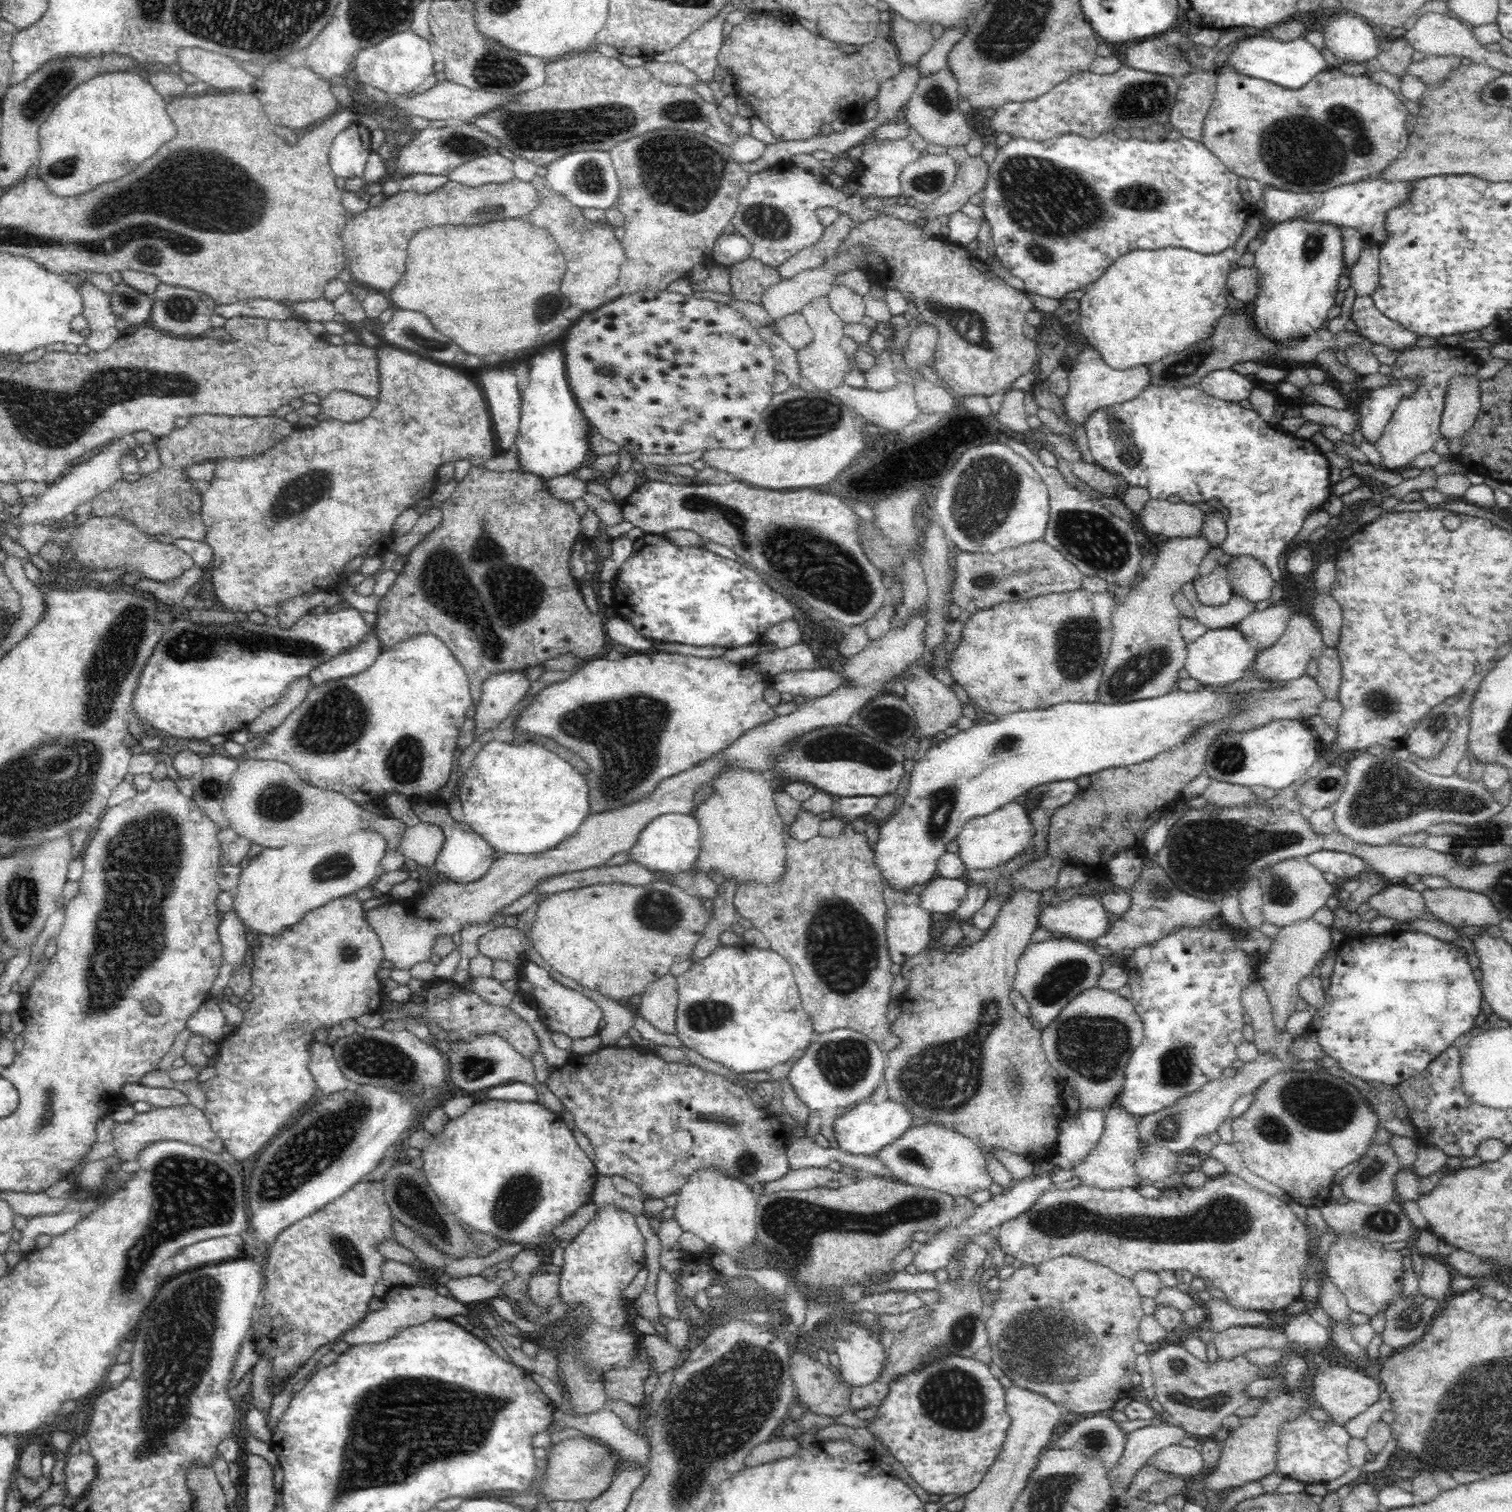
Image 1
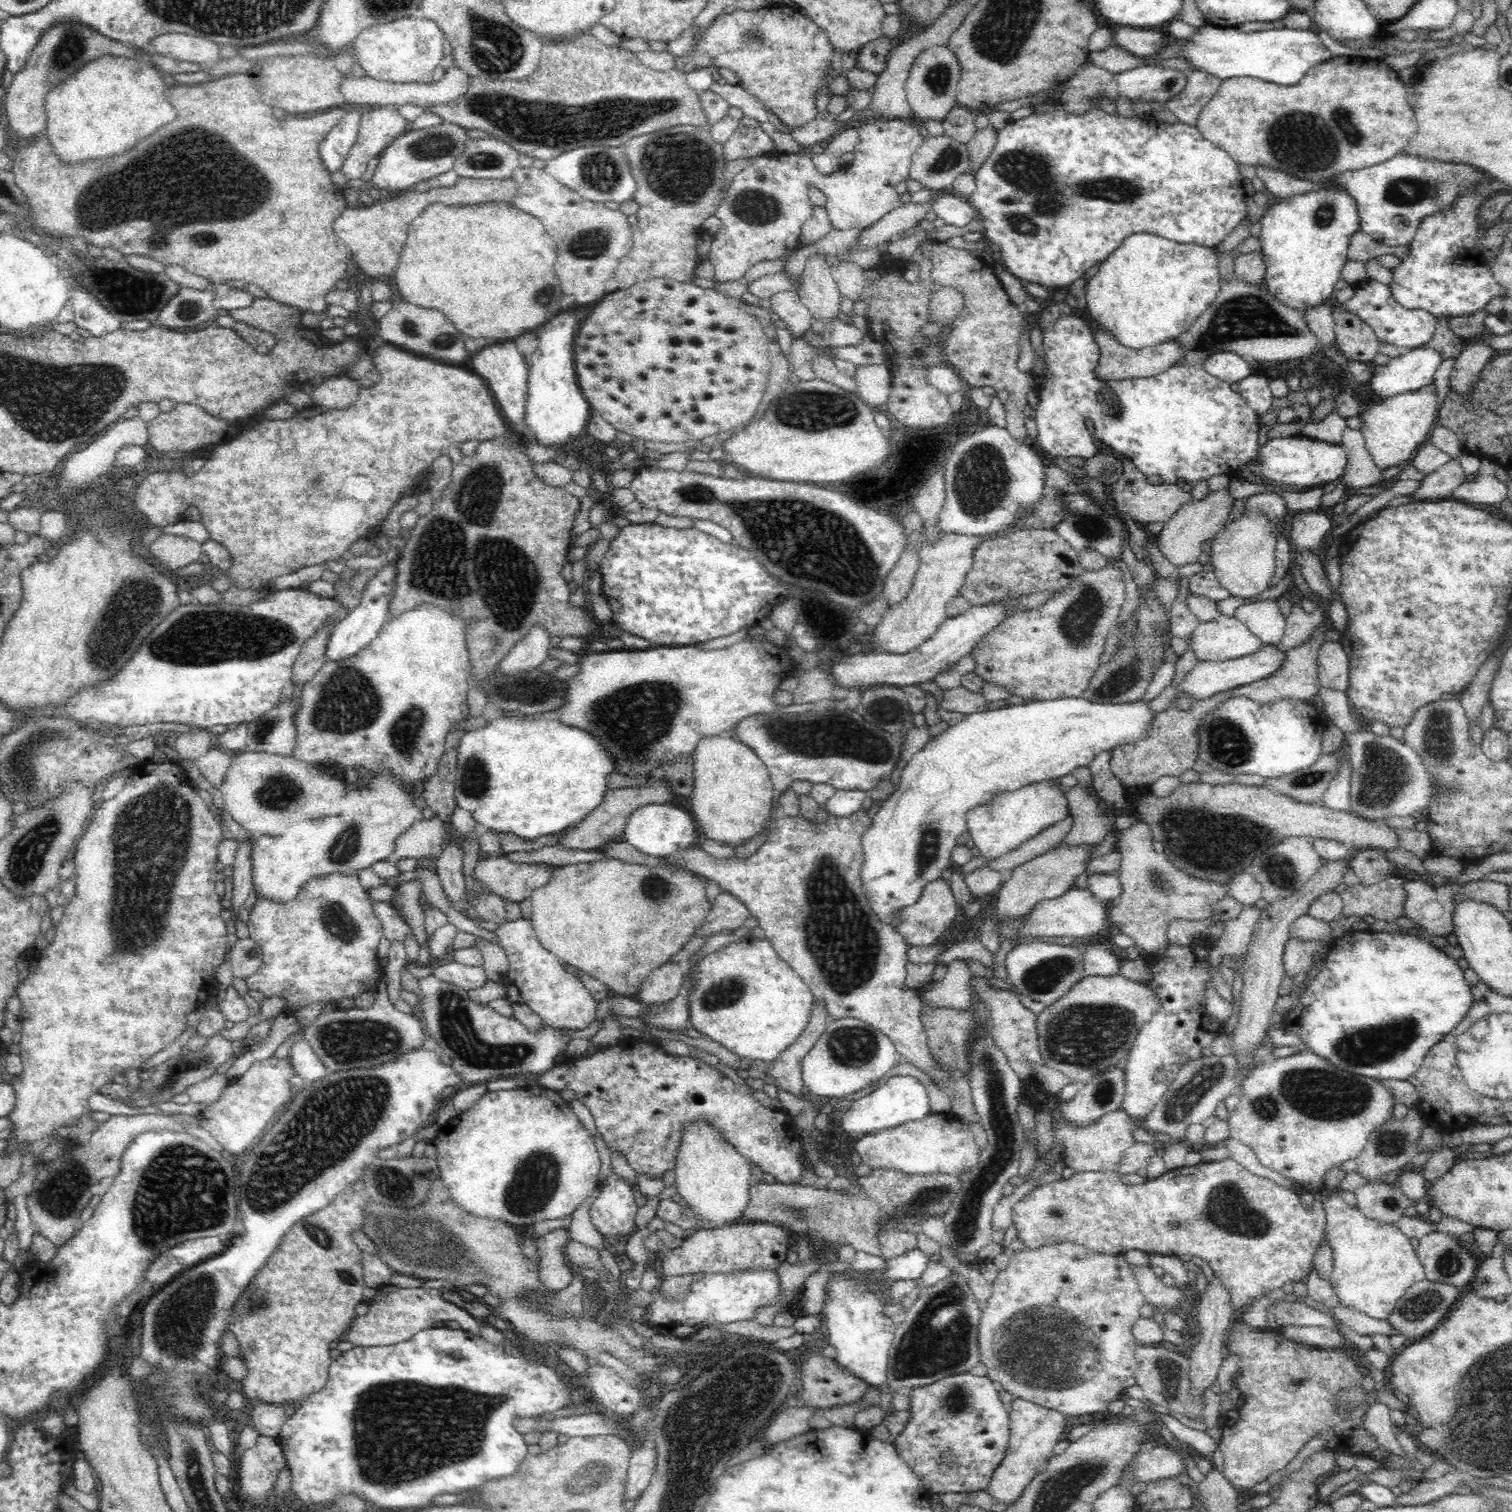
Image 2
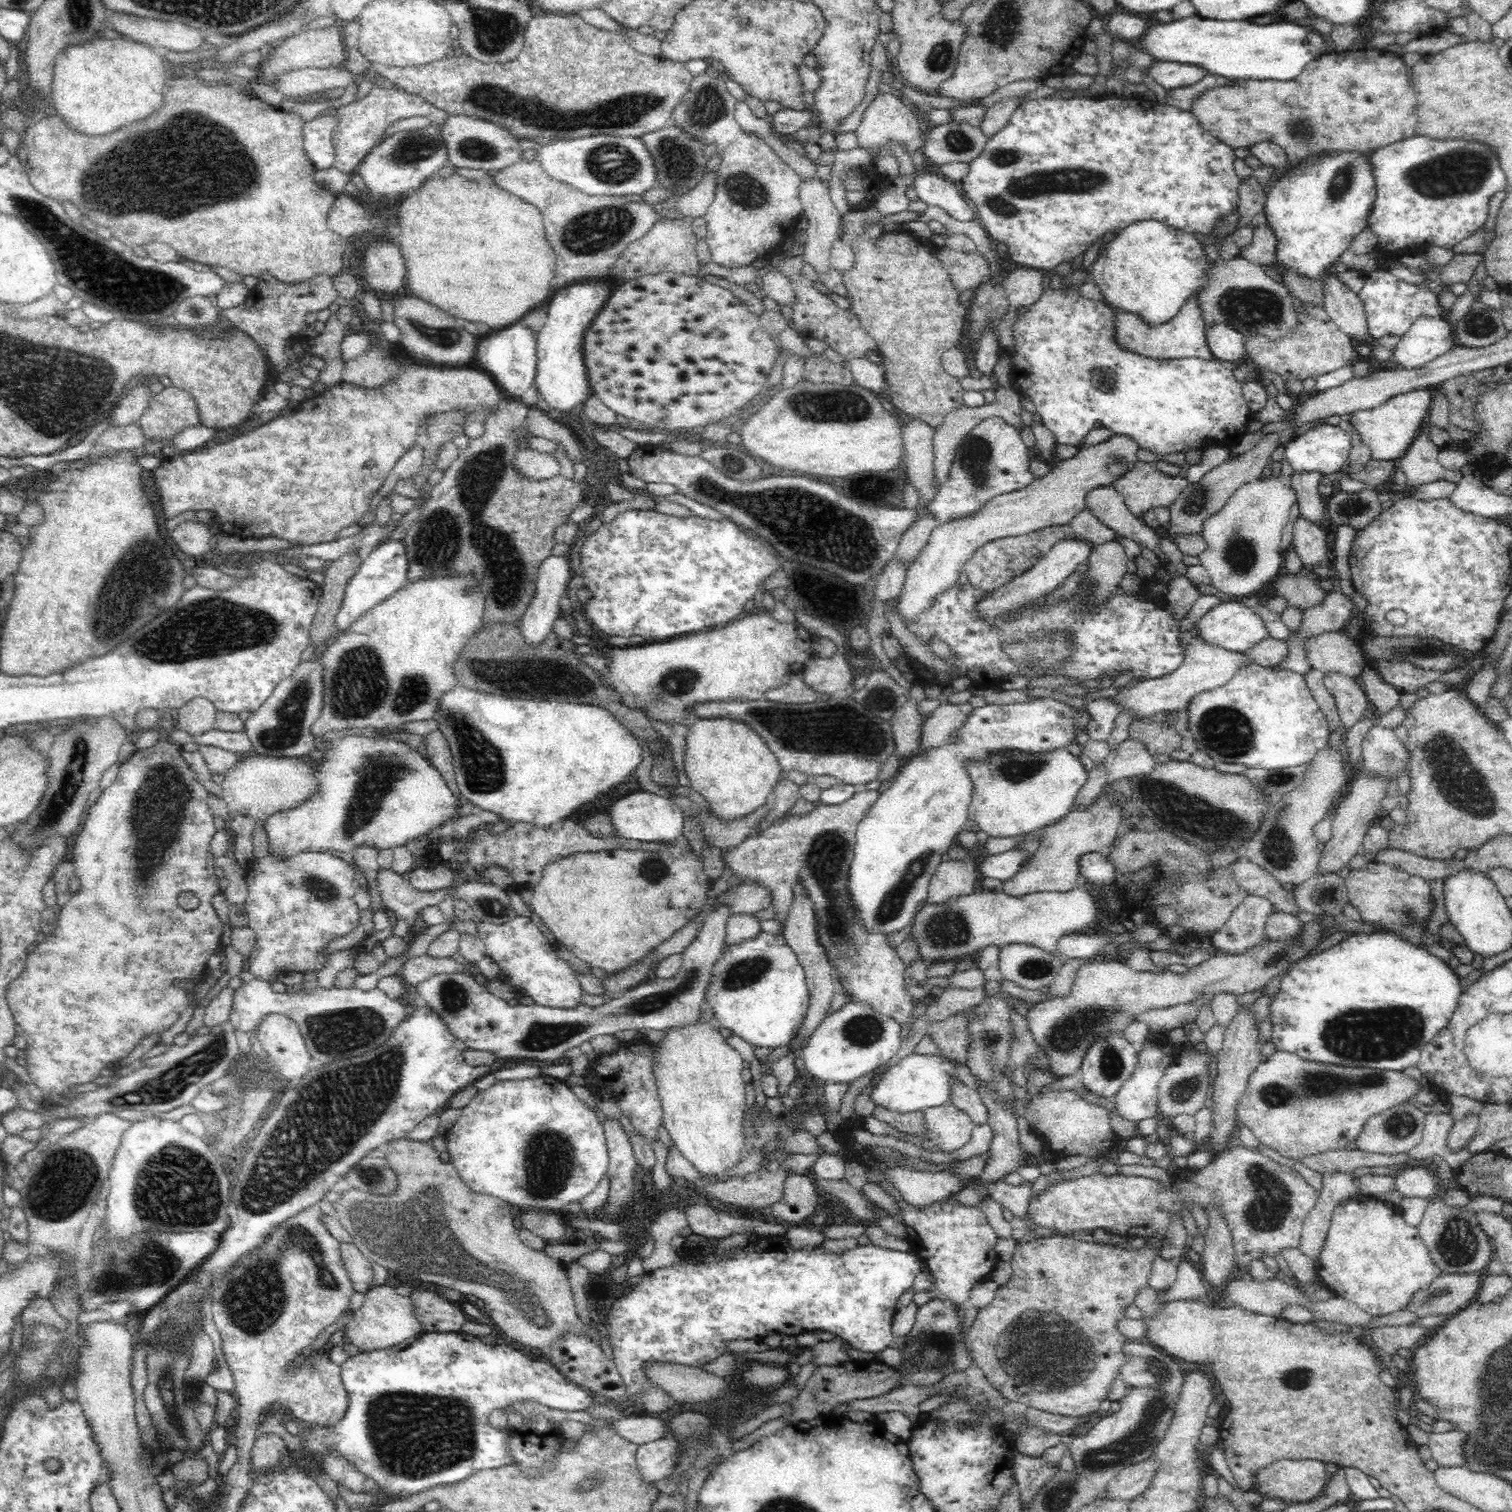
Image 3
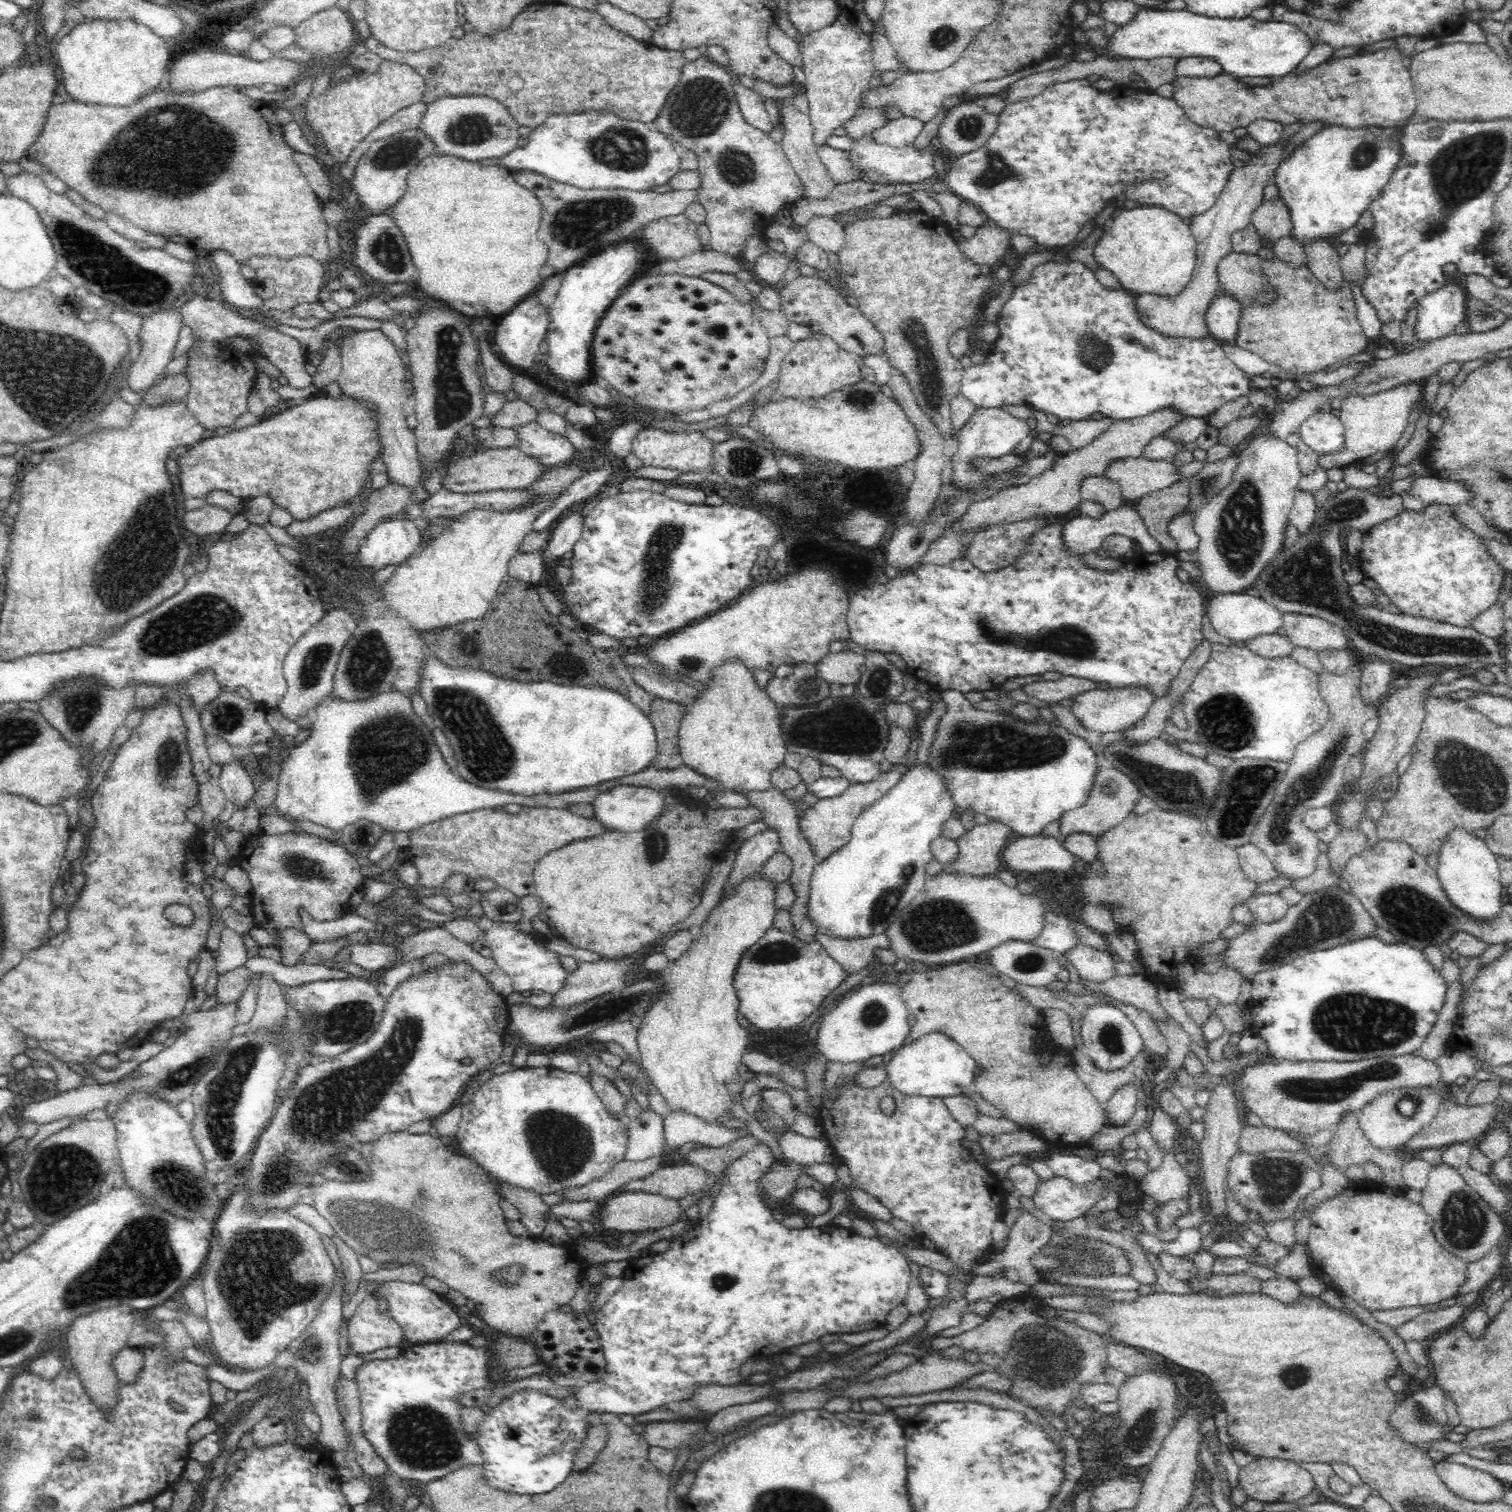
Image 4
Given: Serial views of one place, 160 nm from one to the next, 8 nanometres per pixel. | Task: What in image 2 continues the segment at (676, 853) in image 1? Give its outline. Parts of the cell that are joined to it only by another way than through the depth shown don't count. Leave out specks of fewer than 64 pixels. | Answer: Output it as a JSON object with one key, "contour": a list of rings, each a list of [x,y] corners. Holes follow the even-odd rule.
{"contour":[[[647,804],[635,808],[625,820],[623,839],[630,846],[659,858],[689,844],[696,843],[696,834],[699,831],[692,814],[684,811],[680,806],[673,804]]]}

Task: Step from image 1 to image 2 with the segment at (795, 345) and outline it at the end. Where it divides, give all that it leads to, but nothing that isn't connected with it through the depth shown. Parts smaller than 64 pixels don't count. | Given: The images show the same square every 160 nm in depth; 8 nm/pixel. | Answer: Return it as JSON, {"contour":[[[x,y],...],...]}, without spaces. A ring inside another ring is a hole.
{"contour":[[[784,289],[775,292],[768,299],[774,319],[786,323],[788,330],[801,341],[801,336],[809,327],[812,314],[800,300],[799,292],[794,289]]]}

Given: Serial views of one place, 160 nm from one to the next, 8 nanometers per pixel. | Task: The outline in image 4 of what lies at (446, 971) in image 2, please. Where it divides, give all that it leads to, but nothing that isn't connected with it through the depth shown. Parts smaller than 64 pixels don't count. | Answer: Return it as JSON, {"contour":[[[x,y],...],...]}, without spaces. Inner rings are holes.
{"contour":[[[377,941],[365,944],[360,942],[349,942],[342,946],[342,950],[348,954],[348,960],[354,964],[358,964],[360,968],[367,971],[375,971],[377,973],[390,968],[390,966],[397,966],[397,952],[395,946],[382,945]]]}

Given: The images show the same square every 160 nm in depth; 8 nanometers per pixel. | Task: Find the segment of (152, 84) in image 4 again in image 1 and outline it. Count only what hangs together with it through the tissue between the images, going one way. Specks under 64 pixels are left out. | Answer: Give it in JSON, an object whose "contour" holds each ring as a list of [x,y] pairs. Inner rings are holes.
{"contour":[[[141,71],[102,72],[76,85],[52,108],[48,118],[39,130],[40,154],[37,170],[46,180],[48,187],[60,196],[74,196],[106,182],[110,178],[120,178],[124,172],[136,168],[142,160],[152,156],[156,148],[176,134],[176,125],[167,112],[163,97],[152,87],[147,75]]]}

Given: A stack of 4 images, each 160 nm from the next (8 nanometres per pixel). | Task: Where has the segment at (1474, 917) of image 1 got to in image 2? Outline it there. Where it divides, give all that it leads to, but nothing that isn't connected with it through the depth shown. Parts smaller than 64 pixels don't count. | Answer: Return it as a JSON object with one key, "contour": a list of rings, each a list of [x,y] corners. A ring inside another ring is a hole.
{"contour":[[[1489,879],[1472,881],[1460,885],[1458,892],[1454,894],[1453,903],[1455,903],[1456,900],[1460,900],[1460,896],[1470,896],[1472,899],[1488,901],[1494,904],[1494,906],[1502,912],[1508,911],[1510,888],[1511,886],[1504,884],[1504,882],[1493,882]]]}

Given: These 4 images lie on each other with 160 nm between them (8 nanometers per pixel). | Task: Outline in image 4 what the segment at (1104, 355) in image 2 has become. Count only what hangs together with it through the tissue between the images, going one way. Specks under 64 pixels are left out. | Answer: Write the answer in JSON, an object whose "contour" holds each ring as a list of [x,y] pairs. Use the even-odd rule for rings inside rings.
{"contour":[[[1281,138],[1276,142],[1260,144],[1260,148],[1254,154],[1250,154],[1248,160],[1232,167],[1224,190],[1220,192],[1216,202],[1207,211],[1190,217],[1189,227],[1197,242],[1197,251],[1195,267],[1188,284],[1173,295],[1145,292],[1136,298],[1142,317],[1150,327],[1167,333],[1168,336],[1205,337],[1209,335],[1205,316],[1210,301],[1220,289],[1218,264],[1233,250],[1232,233],[1251,223],[1255,208],[1264,196],[1264,188],[1276,177],[1277,168],[1284,160],[1284,152],[1290,144],[1292,144],[1292,138],[1288,140]]]}

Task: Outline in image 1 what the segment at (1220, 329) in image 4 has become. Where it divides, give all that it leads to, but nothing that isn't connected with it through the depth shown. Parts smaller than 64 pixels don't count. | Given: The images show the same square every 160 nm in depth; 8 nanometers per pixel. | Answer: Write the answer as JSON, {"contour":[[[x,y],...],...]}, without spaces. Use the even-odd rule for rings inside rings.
{"contour":[[[1226,367],[1211,370],[1200,379],[1199,386],[1212,396],[1240,402],[1247,399],[1254,383],[1254,378],[1238,373],[1232,367]]]}

